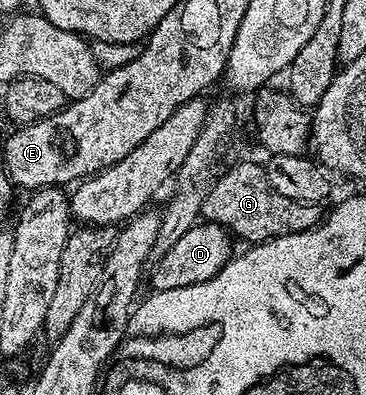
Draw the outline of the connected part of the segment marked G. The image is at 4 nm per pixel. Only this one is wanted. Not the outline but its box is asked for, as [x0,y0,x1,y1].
[201,163,324,244]

